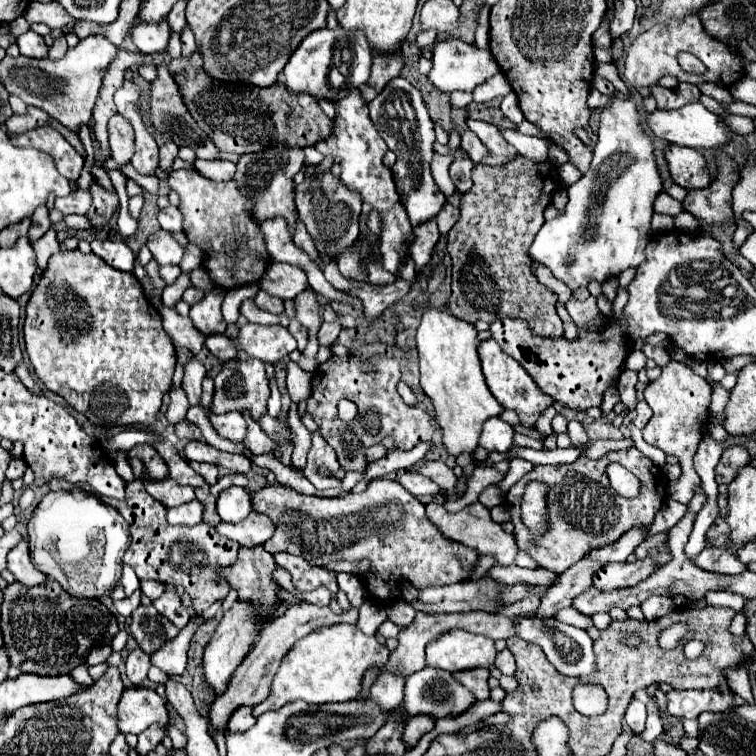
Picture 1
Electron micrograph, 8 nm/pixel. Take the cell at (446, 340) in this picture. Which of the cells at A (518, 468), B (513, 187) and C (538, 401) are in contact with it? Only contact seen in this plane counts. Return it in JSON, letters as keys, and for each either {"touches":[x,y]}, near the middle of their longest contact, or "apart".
{"A":"apart","B":{"touches":[458,316]},"C":{"touches":[485,379]}}

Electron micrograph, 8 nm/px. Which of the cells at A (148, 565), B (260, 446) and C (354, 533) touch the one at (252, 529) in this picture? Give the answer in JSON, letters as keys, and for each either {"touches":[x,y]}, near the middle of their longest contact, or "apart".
{"A":{"touches":[228,537]},"B":"apart","C":{"touches":[271,520]}}

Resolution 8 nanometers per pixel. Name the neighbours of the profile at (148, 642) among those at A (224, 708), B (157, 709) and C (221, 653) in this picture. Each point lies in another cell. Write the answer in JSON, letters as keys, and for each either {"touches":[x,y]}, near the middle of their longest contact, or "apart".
{"A":"apart","B":"apart","C":"apart"}

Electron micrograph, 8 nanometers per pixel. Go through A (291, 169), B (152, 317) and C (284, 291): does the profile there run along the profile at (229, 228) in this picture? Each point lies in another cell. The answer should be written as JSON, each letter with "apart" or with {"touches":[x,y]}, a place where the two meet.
{"A":{"touches":[246,199]},"B":"apart","C":{"touches":[265,271]}}

